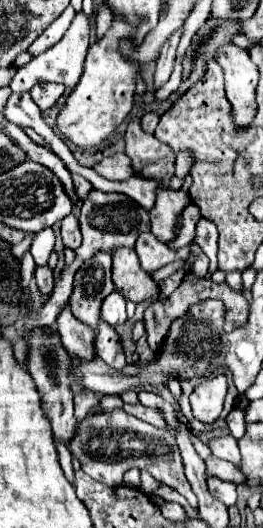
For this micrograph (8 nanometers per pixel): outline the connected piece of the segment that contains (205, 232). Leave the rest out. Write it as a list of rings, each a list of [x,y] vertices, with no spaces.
[[[200,219],[196,223],[196,237],[194,237],[194,243],[198,243],[202,247],[202,251],[208,255],[210,259],[210,267],[212,267],[212,273],[216,269],[216,251],[218,251],[218,231],[216,231],[216,225],[210,221],[210,219]]]

